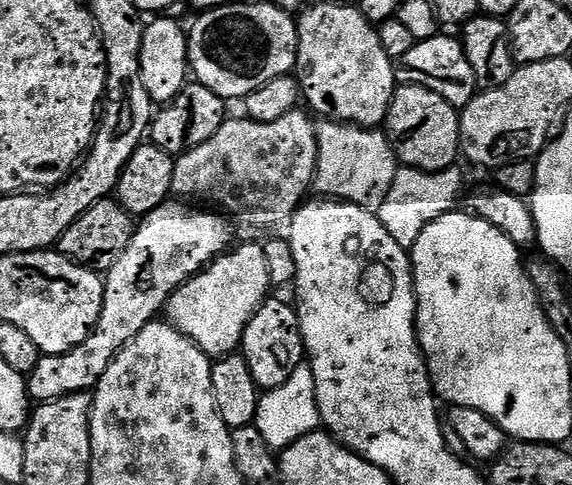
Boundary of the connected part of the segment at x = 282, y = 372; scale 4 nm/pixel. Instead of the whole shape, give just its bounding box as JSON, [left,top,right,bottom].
[239,298,306,389]

